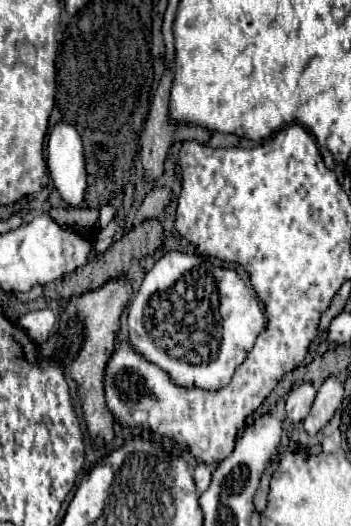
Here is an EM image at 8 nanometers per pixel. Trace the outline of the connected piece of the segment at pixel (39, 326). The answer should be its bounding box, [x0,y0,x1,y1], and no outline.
[20,310,56,344]

